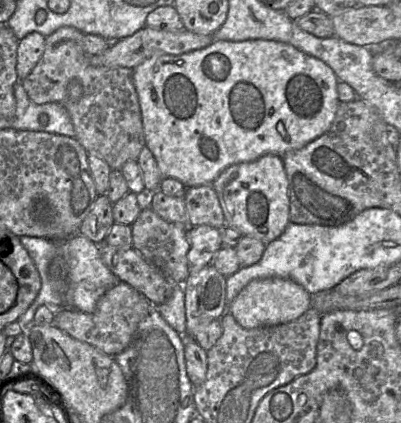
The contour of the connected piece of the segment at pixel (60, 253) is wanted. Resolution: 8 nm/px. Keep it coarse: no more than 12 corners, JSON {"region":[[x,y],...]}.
{"region":[[19,239],[42,282],[17,320],[34,325],[40,306],[91,313],[121,282],[100,246],[65,240]]}

